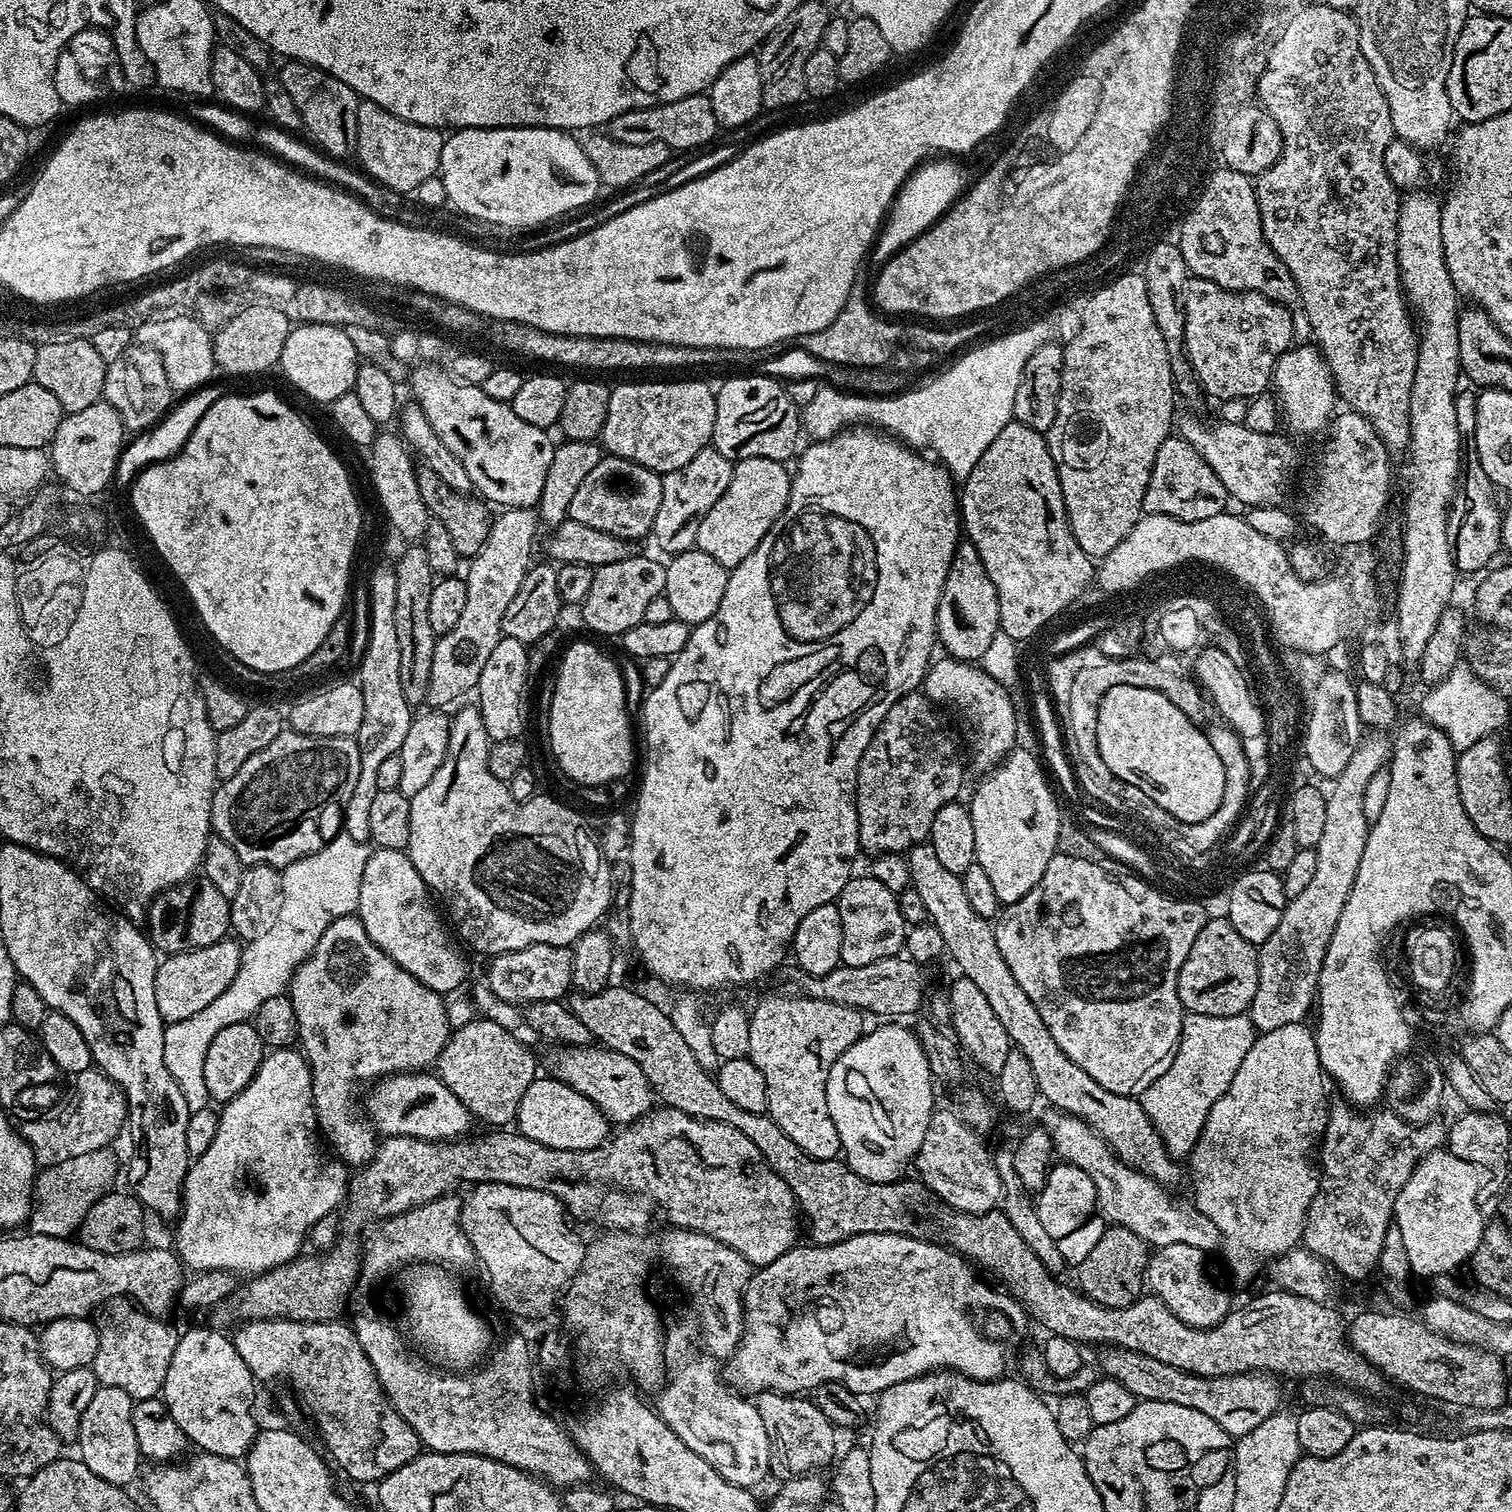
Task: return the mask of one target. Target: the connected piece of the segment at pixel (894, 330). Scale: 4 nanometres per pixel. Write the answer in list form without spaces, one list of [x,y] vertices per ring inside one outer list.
[[[854,290],[848,296],[846,304],[839,311],[838,317],[834,318],[830,326],[823,327],[814,334],[800,336],[797,345],[806,349],[810,354],[828,360],[828,362],[841,363],[858,367],[884,366],[897,350],[900,342],[904,340],[907,348],[914,354],[944,354],[960,346],[965,347],[973,343],[987,326],[982,320],[968,320],[950,330],[944,330],[942,326],[928,328],[920,326],[918,322],[912,322],[908,329],[900,326],[890,326],[867,304],[860,290]]]

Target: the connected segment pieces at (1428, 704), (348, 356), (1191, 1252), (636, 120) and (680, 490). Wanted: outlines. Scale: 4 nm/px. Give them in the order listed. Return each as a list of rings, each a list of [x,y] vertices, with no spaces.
[[[1457,666],[1445,678],[1427,689],[1428,693],[1420,700],[1419,715],[1435,728],[1442,730],[1450,738],[1457,753],[1465,752],[1474,742],[1493,735],[1508,720],[1509,701],[1480,680],[1467,666]]]
[[[297,323],[289,331],[286,338],[286,346],[282,346],[280,355],[279,371],[284,371],[284,376],[301,392],[304,396],[309,396],[312,400],[324,406],[331,405],[334,398],[342,394],[353,391],[356,386],[356,370],[358,367],[358,357],[354,350],[354,342],[346,338],[343,327],[337,327],[334,324],[308,324]]]
[[[1175,1244],[1155,1249],[1147,1267],[1147,1287],[1177,1318],[1195,1328],[1213,1328],[1230,1311],[1227,1290],[1219,1288],[1208,1277],[1208,1264],[1204,1260],[1207,1260],[1206,1253],[1202,1250],[1194,1246]]]
[[[697,94],[686,98],[678,98],[678,102],[659,104],[653,108],[626,110],[626,114],[618,114],[618,118],[610,118],[610,122],[606,125],[606,131],[610,138],[614,138],[614,142],[624,142],[626,146],[646,146],[646,142],[666,142],[666,146],[670,146],[673,150],[680,150],[680,148],[700,150],[711,145],[717,139],[715,136],[716,132],[718,133],[718,125],[714,118],[714,106],[710,106],[708,95]]]
[[[709,446],[704,448],[686,466],[678,470],[670,470],[662,476],[662,502],[658,502],[658,514],[654,514],[651,539],[656,539],[656,544],[667,554],[686,552],[696,547],[698,534],[698,520],[722,498],[722,490],[730,486],[733,461]]]

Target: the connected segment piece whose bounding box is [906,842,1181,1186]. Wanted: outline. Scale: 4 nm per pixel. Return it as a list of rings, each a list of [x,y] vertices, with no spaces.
[[[930,842],[915,844],[906,855],[912,879],[910,886],[918,890],[923,899],[928,920],[936,924],[938,930],[942,930],[947,955],[952,955],[953,962],[964,971],[961,972],[963,979],[974,982],[974,986],[982,990],[986,1002],[990,1002],[994,1014],[998,1014],[998,1022],[1006,1026],[1006,1034],[1013,1049],[1026,1054],[1030,1070],[1034,1070],[1034,1082],[1038,1082],[1039,1095],[1043,1099],[1045,1096],[1053,1109],[1069,1112],[1087,1122],[1111,1146],[1120,1160],[1134,1170],[1165,1186],[1178,1183],[1181,1161],[1169,1154],[1168,1147],[1162,1142],[1139,1099],[1114,1094],[1106,1090],[1106,1086],[1098,1086],[1098,1082],[1094,1082],[1094,1078],[1090,1078],[1090,1074],[1086,1074],[1078,1062],[1070,1062],[1070,1058],[1062,1054],[1062,1046],[1058,1046],[1058,1042],[1054,1042],[1054,1034],[1046,1030],[1046,1022],[1042,1022],[1038,1006],[1030,1002],[1026,990],[1018,986],[1018,978],[1010,974],[1010,966],[1006,966],[1006,958],[1002,958],[1002,950],[998,950],[993,925],[986,918],[974,914],[970,898],[966,898],[962,877],[950,874],[950,870],[942,866]]]

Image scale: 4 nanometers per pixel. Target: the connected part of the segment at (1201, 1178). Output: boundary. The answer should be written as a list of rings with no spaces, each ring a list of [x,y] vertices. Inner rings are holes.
[[[1307,1023],[1286,1025],[1269,1032],[1261,1032],[1250,1046],[1250,1050],[1246,1050],[1246,1058],[1242,1058],[1242,1066],[1238,1066],[1238,1074],[1234,1074],[1234,1082],[1230,1082],[1226,1094],[1222,1094],[1222,1098],[1218,1098],[1218,1102],[1214,1102],[1214,1106],[1210,1108],[1210,1114],[1202,1126],[1202,1134],[1198,1138],[1196,1145],[1192,1147],[1190,1157],[1190,1163],[1192,1163],[1192,1184],[1196,1187],[1194,1206],[1202,1214],[1206,1214],[1206,1218],[1210,1218],[1210,1222],[1214,1222],[1214,1226],[1218,1226],[1224,1260],[1228,1263],[1228,1268],[1232,1271],[1233,1278],[1240,1284],[1250,1283],[1259,1272],[1261,1275],[1265,1271],[1266,1265],[1269,1262],[1275,1260],[1277,1256],[1286,1254],[1291,1248],[1297,1247],[1304,1239],[1306,1214],[1310,1210],[1310,1206],[1320,1189],[1318,1149],[1322,1144],[1324,1131],[1328,1125],[1330,1099],[1328,1100],[1327,1087],[1329,1088],[1329,1085],[1326,1083],[1326,1073],[1320,1065],[1320,1059],[1318,1058],[1316,1038],[1313,1029]]]

